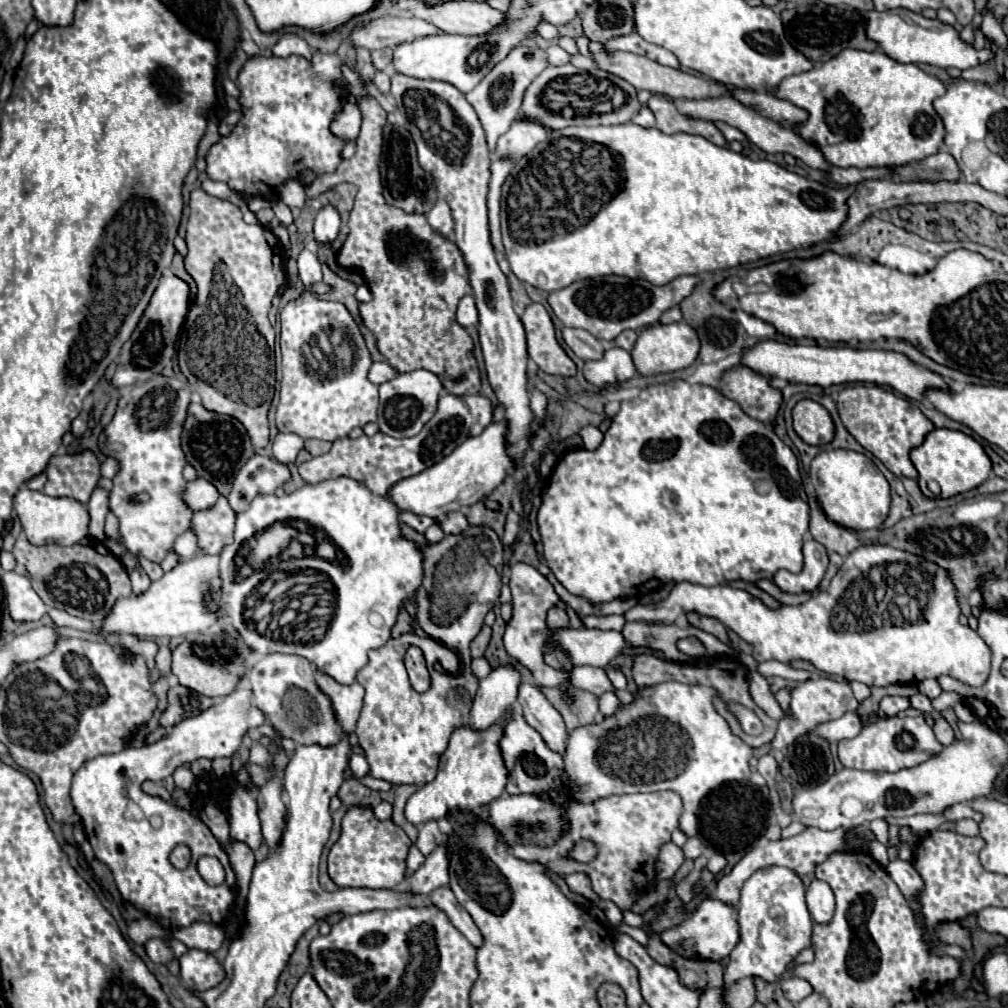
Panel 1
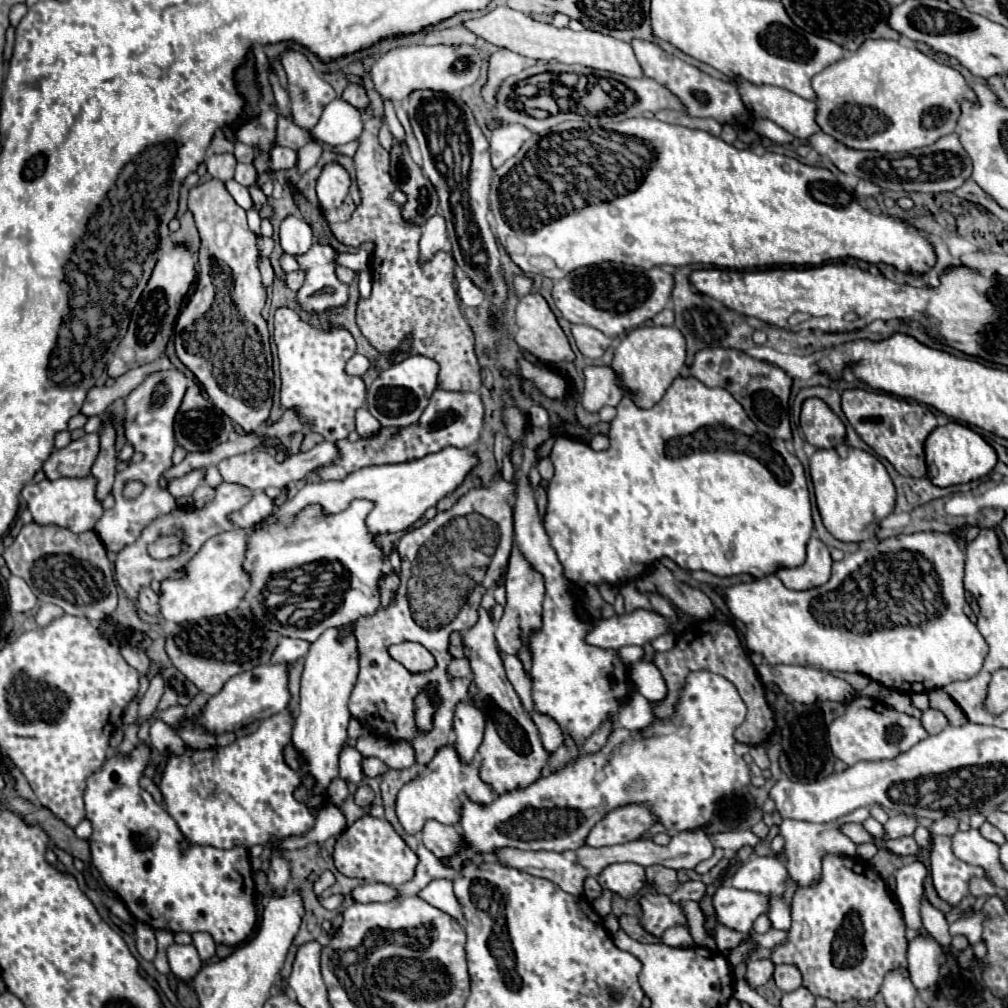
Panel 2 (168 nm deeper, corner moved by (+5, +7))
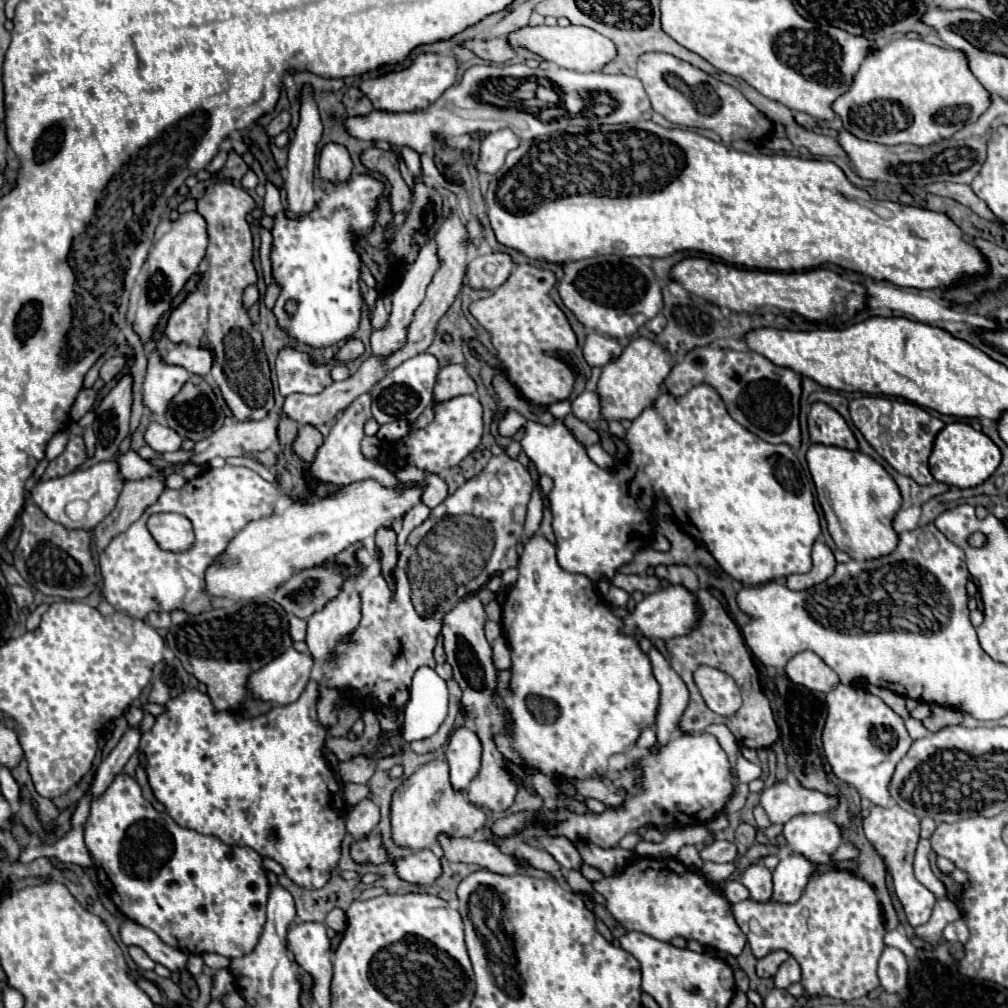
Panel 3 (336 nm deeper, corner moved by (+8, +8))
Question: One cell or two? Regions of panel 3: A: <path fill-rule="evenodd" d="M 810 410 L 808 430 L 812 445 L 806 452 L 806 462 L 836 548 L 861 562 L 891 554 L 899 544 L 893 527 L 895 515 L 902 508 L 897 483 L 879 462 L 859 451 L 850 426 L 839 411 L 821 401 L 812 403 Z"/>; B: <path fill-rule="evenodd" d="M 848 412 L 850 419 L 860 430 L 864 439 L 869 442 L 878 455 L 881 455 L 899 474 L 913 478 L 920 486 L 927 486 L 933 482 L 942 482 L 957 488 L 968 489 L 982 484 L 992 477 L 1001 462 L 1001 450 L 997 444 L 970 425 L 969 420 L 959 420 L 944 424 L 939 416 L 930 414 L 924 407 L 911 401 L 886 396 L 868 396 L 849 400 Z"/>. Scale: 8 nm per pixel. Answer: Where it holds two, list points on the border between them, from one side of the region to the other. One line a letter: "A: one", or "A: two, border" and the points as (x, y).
A: two, border (812, 443), (824, 443), (846, 449), (858, 449)
B: two, border (946, 424), (936, 435), (927, 460), (929, 471), (936, 480)

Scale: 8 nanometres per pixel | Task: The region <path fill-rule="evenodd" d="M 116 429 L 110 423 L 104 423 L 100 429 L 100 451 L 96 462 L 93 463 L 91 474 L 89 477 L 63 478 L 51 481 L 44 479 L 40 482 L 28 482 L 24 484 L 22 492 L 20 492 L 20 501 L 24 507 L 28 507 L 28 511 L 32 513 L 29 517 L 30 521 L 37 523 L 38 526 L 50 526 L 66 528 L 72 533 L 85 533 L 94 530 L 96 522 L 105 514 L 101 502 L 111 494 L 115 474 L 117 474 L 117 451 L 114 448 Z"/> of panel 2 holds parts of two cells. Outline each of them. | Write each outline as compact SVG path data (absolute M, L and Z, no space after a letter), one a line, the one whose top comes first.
M104 423L100 429L100 451L96 462L91 468L92 477L95 480L95 498L98 502L104 502L104 499L111 494L115 474L117 474L117 451L114 448L116 429L110 423Z
M92 474L82 479L63 478L55 481L44 479L36 483L28 482L24 484L19 498L23 507L26 503L28 511L32 513L30 521L37 523L38 526L63 527L76 534L94 530L96 522L106 513L101 502L95 498L95 480Z

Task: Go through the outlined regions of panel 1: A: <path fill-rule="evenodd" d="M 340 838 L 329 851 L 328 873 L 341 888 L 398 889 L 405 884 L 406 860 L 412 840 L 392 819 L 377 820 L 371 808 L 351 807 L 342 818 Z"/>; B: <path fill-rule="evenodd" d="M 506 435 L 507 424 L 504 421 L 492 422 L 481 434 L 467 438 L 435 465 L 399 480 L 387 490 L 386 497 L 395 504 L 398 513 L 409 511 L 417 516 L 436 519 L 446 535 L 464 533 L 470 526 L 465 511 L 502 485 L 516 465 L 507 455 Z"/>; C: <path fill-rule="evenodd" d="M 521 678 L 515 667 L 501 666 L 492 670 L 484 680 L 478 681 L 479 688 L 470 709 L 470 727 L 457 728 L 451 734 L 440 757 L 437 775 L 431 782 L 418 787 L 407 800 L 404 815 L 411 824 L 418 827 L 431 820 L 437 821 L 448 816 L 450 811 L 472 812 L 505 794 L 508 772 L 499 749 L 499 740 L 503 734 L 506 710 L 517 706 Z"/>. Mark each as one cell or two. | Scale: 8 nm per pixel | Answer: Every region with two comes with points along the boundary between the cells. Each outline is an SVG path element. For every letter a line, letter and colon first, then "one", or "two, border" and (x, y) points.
A: one
B: two, border (465, 510), (449, 511), (437, 520)
C: two, border (502, 720), (486, 729), (479, 730), (469, 727)

